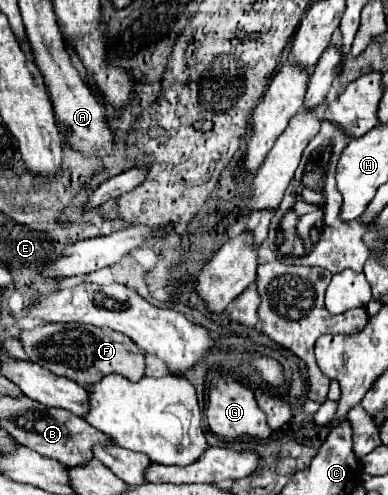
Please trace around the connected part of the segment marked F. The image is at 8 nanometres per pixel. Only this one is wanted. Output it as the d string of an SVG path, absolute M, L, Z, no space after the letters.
M42 323L30 331L22 331L20 341L32 363L38 363L52 373L68 377L84 387L96 385L110 373L124 375L130 381L140 381L144 377L144 353L130 337L112 329L98 329L94 325L80 323Z

